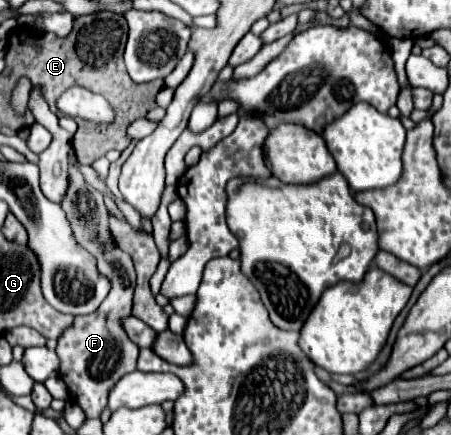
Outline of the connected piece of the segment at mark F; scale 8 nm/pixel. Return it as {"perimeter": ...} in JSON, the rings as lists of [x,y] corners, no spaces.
{"perimeter":[[[69,166],[71,186],[67,192],[65,202],[61,204],[67,212],[67,220],[71,222],[75,240],[85,248],[91,250],[97,258],[99,272],[111,280],[111,292],[103,300],[103,304],[87,316],[75,316],[71,328],[67,328],[57,340],[57,354],[61,360],[59,378],[67,384],[69,396],[83,408],[87,418],[99,418],[101,410],[107,406],[107,396],[115,382],[125,374],[133,372],[137,366],[139,346],[135,346],[125,330],[121,328],[123,316],[131,316],[131,300],[135,290],[135,270],[131,266],[129,254],[119,250],[109,234],[109,216],[103,202],[103,194],[85,184],[79,170]]]}

